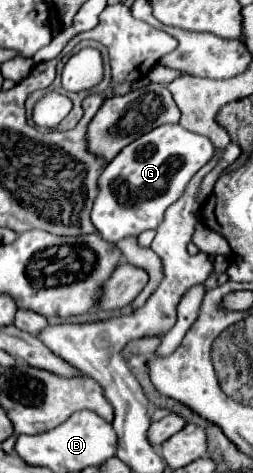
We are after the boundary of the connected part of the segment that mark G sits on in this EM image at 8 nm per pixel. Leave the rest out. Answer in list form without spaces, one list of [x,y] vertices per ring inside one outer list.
[[[165,124],[143,134],[125,146],[99,176],[97,198],[91,210],[93,226],[109,242],[117,242],[125,236],[139,236],[149,228],[155,230],[165,210],[183,196],[189,180],[211,158],[211,140],[195,132],[185,132],[179,124]]]

